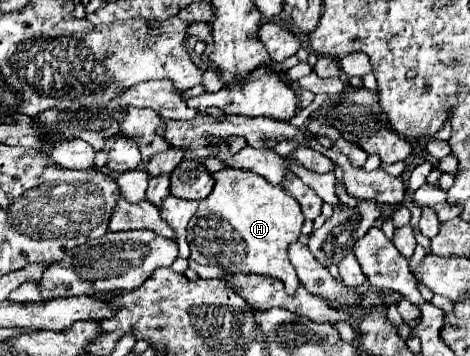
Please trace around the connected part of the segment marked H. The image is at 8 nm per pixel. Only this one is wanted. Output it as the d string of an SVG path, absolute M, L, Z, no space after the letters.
M227 168L213 174L213 178L213 192L199 202L197 212L187 224L191 258L225 272L271 274L287 286L287 294L295 294L299 278L289 262L287 250L299 240L305 222L297 200L289 198L281 186L271 186L265 178L249 170Z

